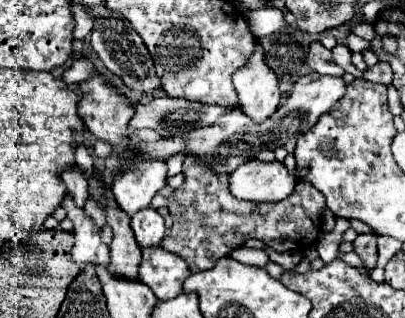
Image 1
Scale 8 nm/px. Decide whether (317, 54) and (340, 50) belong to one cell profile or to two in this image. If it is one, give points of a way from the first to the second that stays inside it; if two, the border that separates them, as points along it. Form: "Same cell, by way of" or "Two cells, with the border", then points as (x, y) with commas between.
Two cells, with the border (331, 51), (333, 55), (333, 60), (338, 65), (341, 65), (344, 68), (345, 72)

